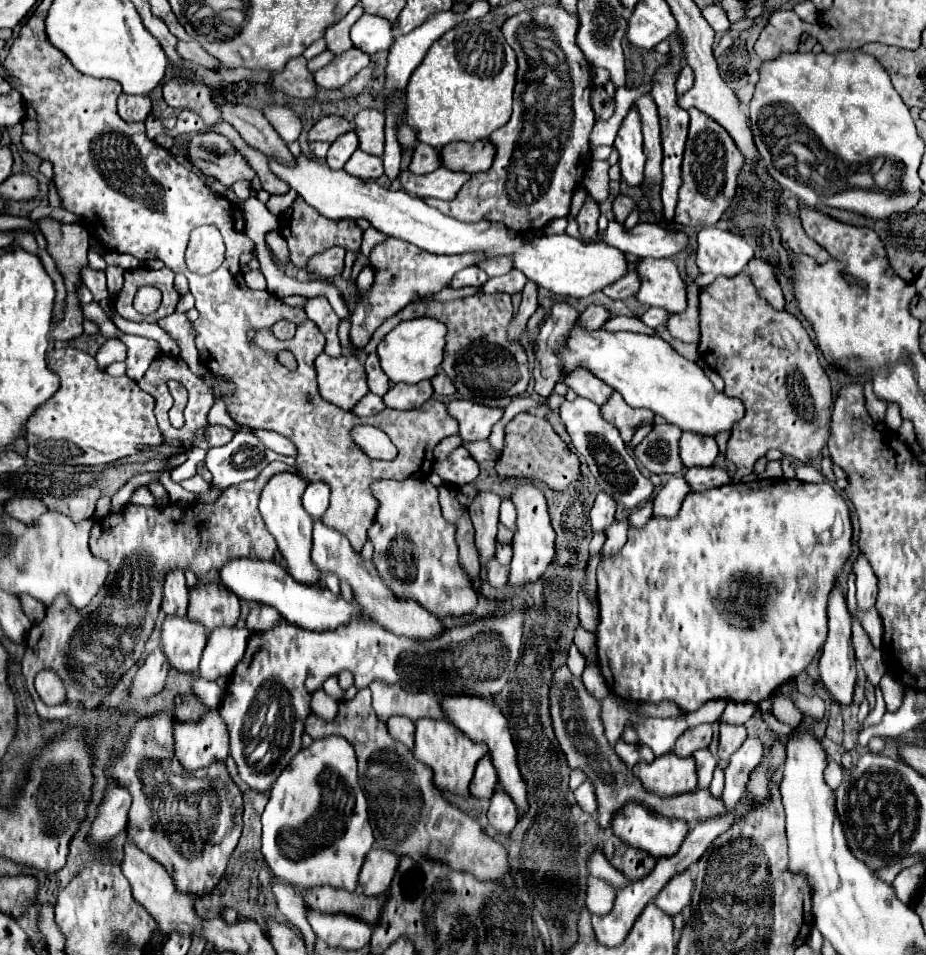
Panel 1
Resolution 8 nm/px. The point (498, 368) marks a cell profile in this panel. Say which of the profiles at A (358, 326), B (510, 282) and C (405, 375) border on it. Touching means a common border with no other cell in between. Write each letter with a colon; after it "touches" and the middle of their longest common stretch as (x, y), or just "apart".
A: touches (389, 318)
B: touches (495, 292)
C: touches (419, 317)

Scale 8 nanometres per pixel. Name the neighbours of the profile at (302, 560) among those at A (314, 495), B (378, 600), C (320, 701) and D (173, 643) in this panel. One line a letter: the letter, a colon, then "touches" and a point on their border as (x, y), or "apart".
A: touches (303, 505)
B: touches (311, 551)
C: apart
D: apart

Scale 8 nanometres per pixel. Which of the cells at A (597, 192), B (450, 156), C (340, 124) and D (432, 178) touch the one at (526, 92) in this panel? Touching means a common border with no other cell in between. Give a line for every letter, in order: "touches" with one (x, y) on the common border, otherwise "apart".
A: touches (584, 173)
B: touches (492, 160)
C: apart
D: touches (459, 191)

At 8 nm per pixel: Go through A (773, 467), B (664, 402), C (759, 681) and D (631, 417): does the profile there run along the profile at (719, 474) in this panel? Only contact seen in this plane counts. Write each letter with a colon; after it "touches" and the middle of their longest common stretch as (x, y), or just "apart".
A: apart
B: apart
C: touches (710, 488)
D: apart

